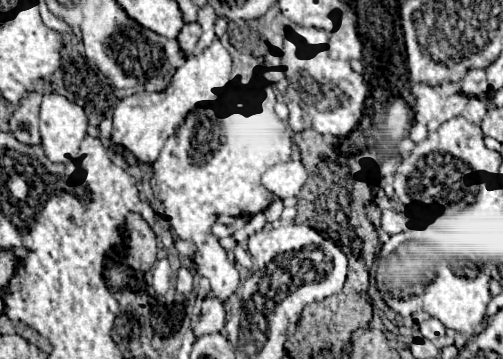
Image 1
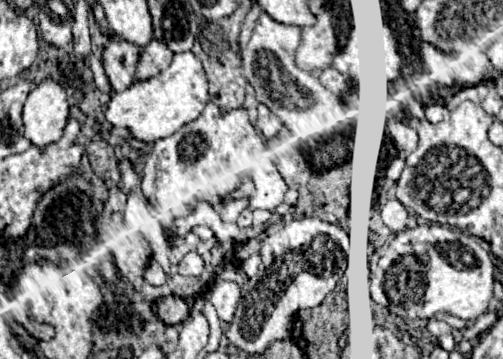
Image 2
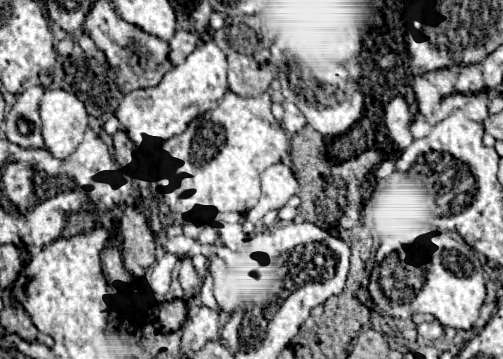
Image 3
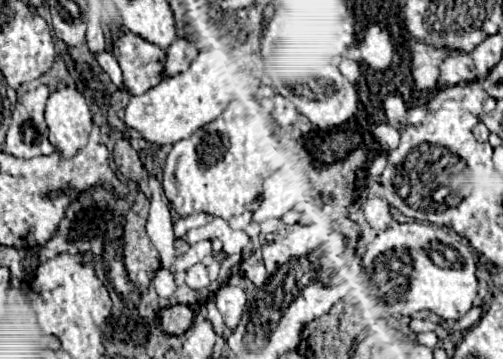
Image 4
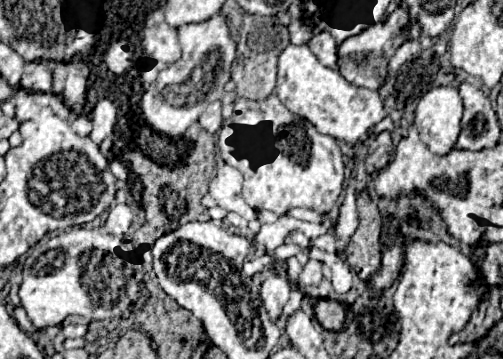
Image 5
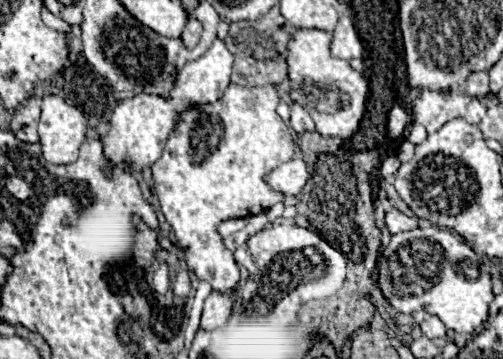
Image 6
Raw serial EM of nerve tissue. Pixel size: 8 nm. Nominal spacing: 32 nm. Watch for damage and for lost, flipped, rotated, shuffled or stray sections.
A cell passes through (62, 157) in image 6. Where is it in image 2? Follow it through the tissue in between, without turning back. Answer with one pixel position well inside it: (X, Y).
(46, 109)

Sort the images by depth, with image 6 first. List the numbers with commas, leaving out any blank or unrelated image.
6, 1, 3, 5, 4, 2

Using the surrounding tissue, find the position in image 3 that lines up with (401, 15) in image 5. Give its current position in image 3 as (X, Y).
(101, 15)

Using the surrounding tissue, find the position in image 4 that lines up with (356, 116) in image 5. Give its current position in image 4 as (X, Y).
(150, 122)

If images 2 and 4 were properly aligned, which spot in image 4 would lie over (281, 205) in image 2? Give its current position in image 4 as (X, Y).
(289, 213)

